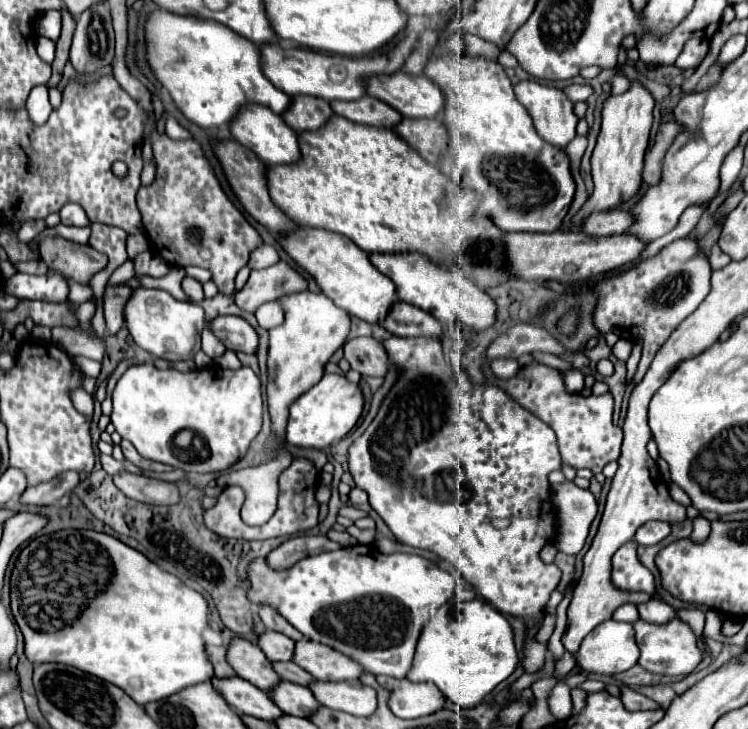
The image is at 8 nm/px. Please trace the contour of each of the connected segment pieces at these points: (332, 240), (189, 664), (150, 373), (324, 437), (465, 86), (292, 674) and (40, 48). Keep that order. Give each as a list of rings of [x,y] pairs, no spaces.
[[[303,227],[303,231],[307,231],[303,239],[281,239],[281,245],[295,259],[295,263],[315,277],[321,291],[329,295],[329,299],[337,307],[343,307],[347,313],[367,323],[379,325],[381,321],[385,321],[391,309],[397,303],[401,303],[395,283],[387,275],[383,275],[377,267],[373,267],[369,255],[355,243],[351,243],[351,239],[311,227]]]
[[[65,529],[65,531],[57,531],[51,535],[41,535],[37,539],[33,539],[17,557],[15,569],[11,573],[11,609],[15,615],[17,625],[23,631],[25,637],[25,655],[31,663],[39,665],[39,663],[63,663],[63,665],[73,665],[83,669],[89,675],[95,675],[103,681],[111,681],[113,685],[121,687],[135,703],[139,705],[147,705],[151,701],[161,701],[167,699],[191,685],[197,683],[205,683],[211,681],[215,677],[213,673],[213,665],[207,657],[205,651],[205,641],[203,641],[203,631],[209,627],[209,605],[205,601],[205,597],[193,589],[189,589],[179,577],[163,571],[157,563],[149,561],[143,553],[127,547],[125,543],[121,543],[119,539],[105,535],[105,533],[97,533],[97,531],[79,531],[79,529]]]
[[[141,363],[129,367],[117,381],[113,389],[113,411],[111,423],[115,431],[131,441],[139,455],[161,461],[187,473],[215,473],[225,471],[237,463],[249,449],[249,443],[257,437],[263,425],[261,409],[261,381],[251,367],[239,369],[195,369],[195,371],[175,371],[175,369],[157,369],[153,363]]]
[[[325,373],[317,385],[305,391],[299,399],[289,407],[289,421],[285,429],[285,437],[295,447],[305,449],[325,449],[339,439],[343,439],[359,421],[363,411],[363,393],[357,385],[349,383],[345,375]]]
[[[433,55],[425,65],[425,75],[435,79],[447,95],[443,117],[451,133],[455,167],[461,169],[459,185],[479,191],[479,211],[489,213],[503,231],[557,231],[575,197],[571,159],[565,149],[549,145],[535,131],[531,115],[515,99],[503,67],[481,57],[437,59]]]
[[[273,663],[273,667],[287,681],[293,681],[293,683],[299,683],[299,685],[307,685],[307,687],[309,687],[309,683],[315,683],[315,677],[309,675],[303,667],[299,667],[295,663]]]
[[[39,37],[37,39],[37,53],[45,63],[53,63],[53,59],[55,59],[55,41],[51,41],[47,37]]]

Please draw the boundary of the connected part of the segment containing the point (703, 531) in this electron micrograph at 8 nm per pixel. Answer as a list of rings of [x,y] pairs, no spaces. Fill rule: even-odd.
[[[698,516],[692,520],[692,524],[693,531],[690,535],[690,538],[693,541],[697,542],[704,541],[711,531],[711,527],[708,520],[704,517]]]

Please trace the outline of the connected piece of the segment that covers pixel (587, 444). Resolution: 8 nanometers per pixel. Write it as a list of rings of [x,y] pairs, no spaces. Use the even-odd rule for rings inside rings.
[[[545,365],[523,367],[519,369],[517,377],[509,381],[495,379],[489,367],[485,367],[485,373],[489,375],[487,383],[499,383],[515,401],[521,403],[521,407],[533,411],[539,419],[543,419],[555,431],[557,441],[559,441],[559,451],[565,463],[573,465],[575,469],[587,467],[593,471],[593,475],[597,475],[603,471],[603,467],[609,461],[619,459],[623,431],[615,427],[611,421],[614,399],[610,392],[599,396],[592,394],[587,397],[579,393],[567,393],[563,387],[562,373]]]

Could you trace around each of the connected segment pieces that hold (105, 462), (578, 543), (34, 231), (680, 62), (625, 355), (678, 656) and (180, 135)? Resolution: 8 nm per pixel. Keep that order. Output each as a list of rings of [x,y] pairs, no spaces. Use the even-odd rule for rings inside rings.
[[[101,455],[101,465],[103,465],[103,469],[105,469],[111,477],[119,475],[121,471],[127,471],[127,473],[133,473],[133,475],[141,475],[141,473],[143,473],[143,471],[141,471],[137,465],[133,465],[131,461],[127,461],[127,459],[117,461],[117,459],[113,459],[111,455]]]
[[[561,483],[553,485],[553,503],[563,521],[557,535],[557,549],[567,555],[577,555],[583,549],[591,521],[597,515],[597,501],[589,489],[581,489],[575,483]]]
[[[39,221],[39,223],[25,223],[25,225],[19,229],[17,239],[23,241],[23,243],[29,243],[29,241],[31,241],[33,237],[37,237],[45,227],[47,227],[45,221]]]
[[[691,39],[691,41],[687,41],[681,55],[677,57],[675,65],[681,67],[681,69],[697,67],[703,61],[703,57],[707,55],[707,47],[709,47],[707,39]]]
[[[619,339],[612,347],[612,352],[619,360],[627,361],[631,355],[633,344],[627,339]]]
[[[677,615],[669,619],[667,623],[647,623],[643,619],[637,619],[633,623],[635,629],[635,639],[641,649],[639,665],[651,673],[659,673],[665,677],[675,677],[675,675],[689,675],[701,661],[701,653],[697,649],[697,637],[693,629],[681,621]]]
[[[167,113],[167,121],[165,121],[165,135],[169,139],[175,139],[175,141],[181,141],[181,139],[191,139],[191,133],[187,129],[183,129],[177,119],[173,115]]]

